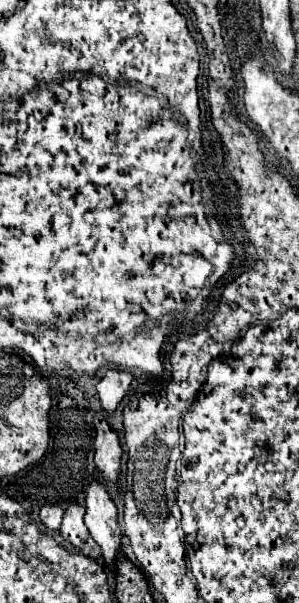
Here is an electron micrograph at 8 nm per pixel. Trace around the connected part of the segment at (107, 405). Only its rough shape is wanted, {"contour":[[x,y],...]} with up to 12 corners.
{"contour":[[107,370],[97,382],[103,414],[115,414],[133,376]]}

